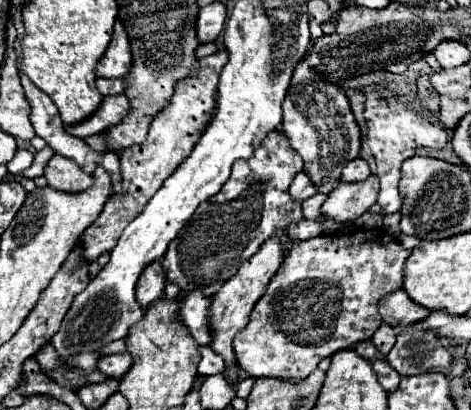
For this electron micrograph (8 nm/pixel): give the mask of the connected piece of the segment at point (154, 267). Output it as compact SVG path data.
M159 260L151 262L137 280L137 302L147 308L151 302L159 300L165 290L165 270Z

